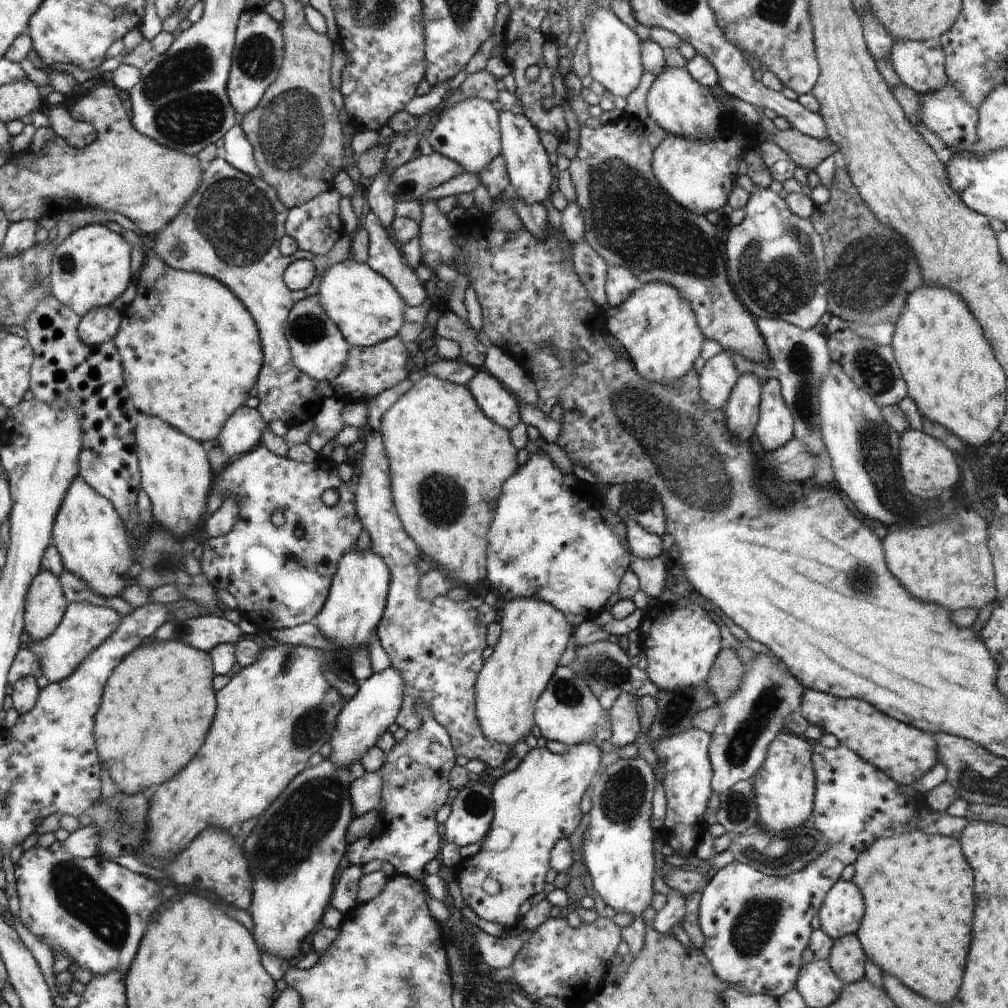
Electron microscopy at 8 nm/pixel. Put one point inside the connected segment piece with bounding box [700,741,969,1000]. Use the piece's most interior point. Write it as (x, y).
(756, 926)

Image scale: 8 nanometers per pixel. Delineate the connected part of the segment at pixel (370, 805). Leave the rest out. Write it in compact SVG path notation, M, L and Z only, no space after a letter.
M365 772L361 778L353 778L350 787L350 800L353 803L354 817L374 811L381 802L382 777L380 772Z

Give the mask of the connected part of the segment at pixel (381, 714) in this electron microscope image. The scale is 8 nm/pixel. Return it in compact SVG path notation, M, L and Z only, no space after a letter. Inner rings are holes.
M392 667L373 673L367 679L360 681L358 686L358 692L352 698L348 698L345 707L341 708L336 730L329 742L332 751L328 759L338 767L346 767L348 770L352 763L360 761L376 747L380 735L392 726L394 718L397 718L401 707L404 706L405 680Z

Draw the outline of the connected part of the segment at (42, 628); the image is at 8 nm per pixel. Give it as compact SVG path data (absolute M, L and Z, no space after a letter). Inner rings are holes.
M41 569L33 579L25 607L25 630L30 641L48 639L61 624L68 610L59 578L54 573Z

